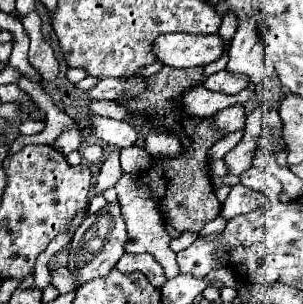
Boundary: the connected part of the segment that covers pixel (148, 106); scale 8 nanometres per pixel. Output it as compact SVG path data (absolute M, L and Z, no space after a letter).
M163 66L157 74L145 78L145 90L139 96L129 98L119 98L117 102L121 106L125 106L131 114L143 116L143 124L137 124L133 120L129 120L129 124L137 130L137 142L135 146L145 148L145 136L149 132L149 124L161 132L171 132L179 138L181 142L181 154L179 156L161 156L161 158L151 158L151 164L141 170L139 178L137 178L137 186L143 186L151 192L151 198L157 202L161 216L165 220L165 224L169 224L171 228L175 228L177 232L201 232L201 228L215 220L221 212L221 202L215 198L215 188L211 182L211 174L209 174L209 158L207 152L209 148L221 140L225 134L219 132L213 126L213 118L197 118L187 114L181 104L179 98L191 90L193 86L199 86L205 80L203 76L203 66L199 68L169 68Z

